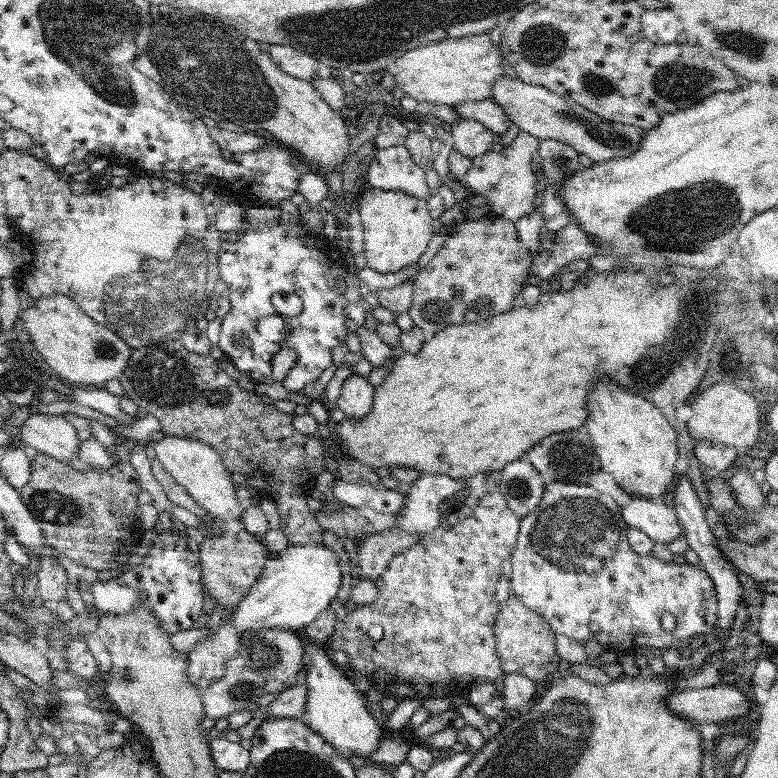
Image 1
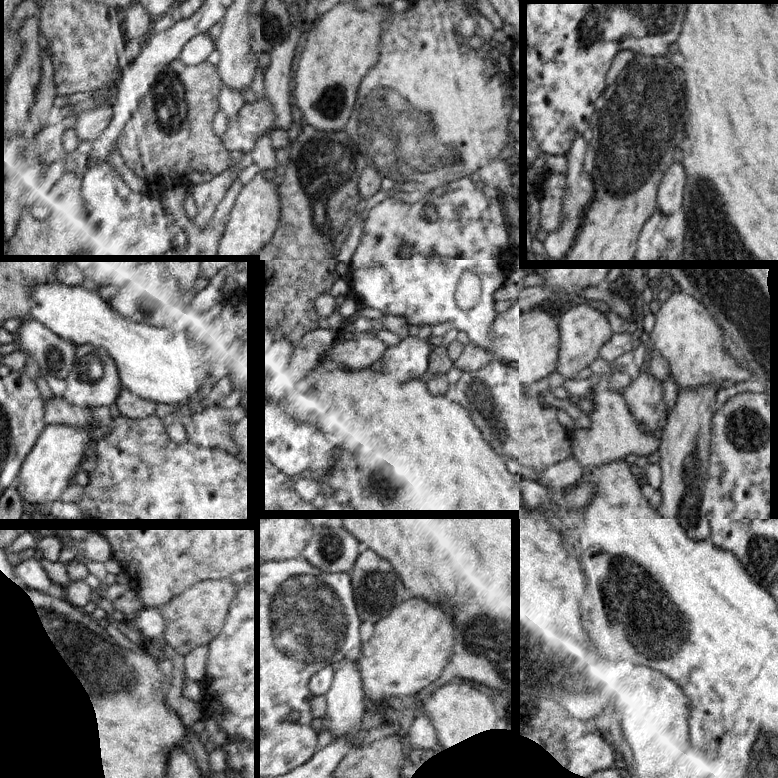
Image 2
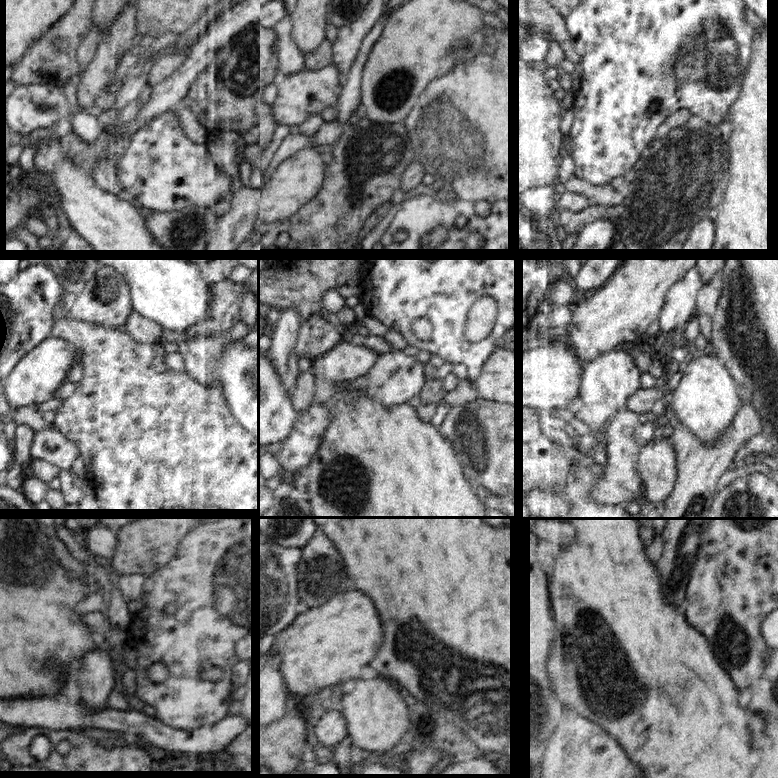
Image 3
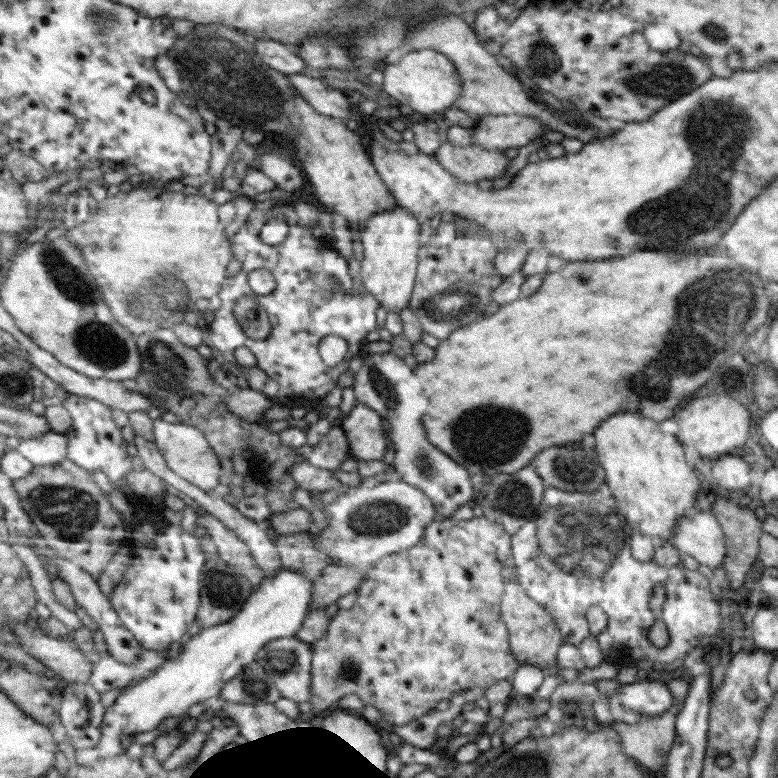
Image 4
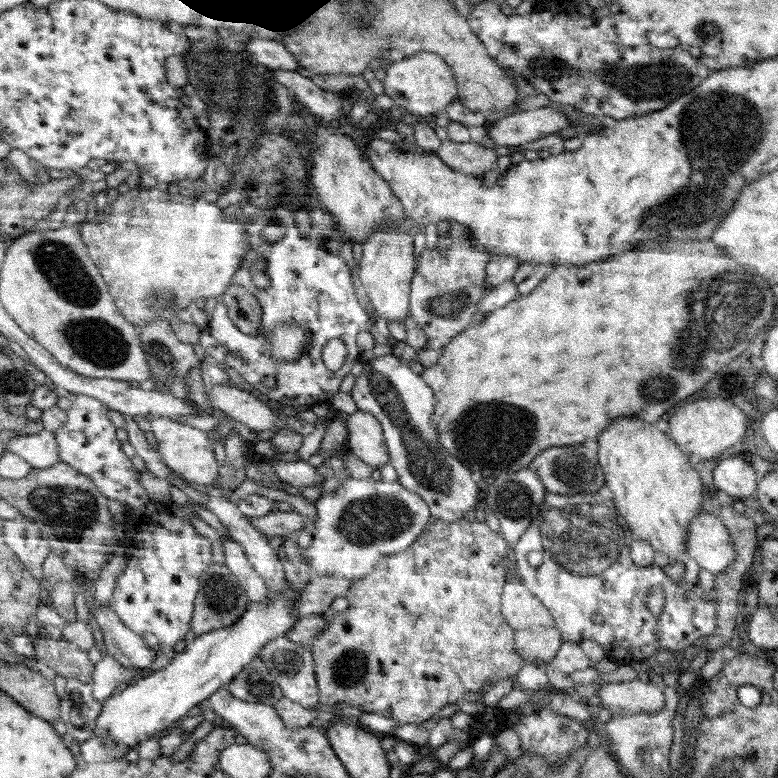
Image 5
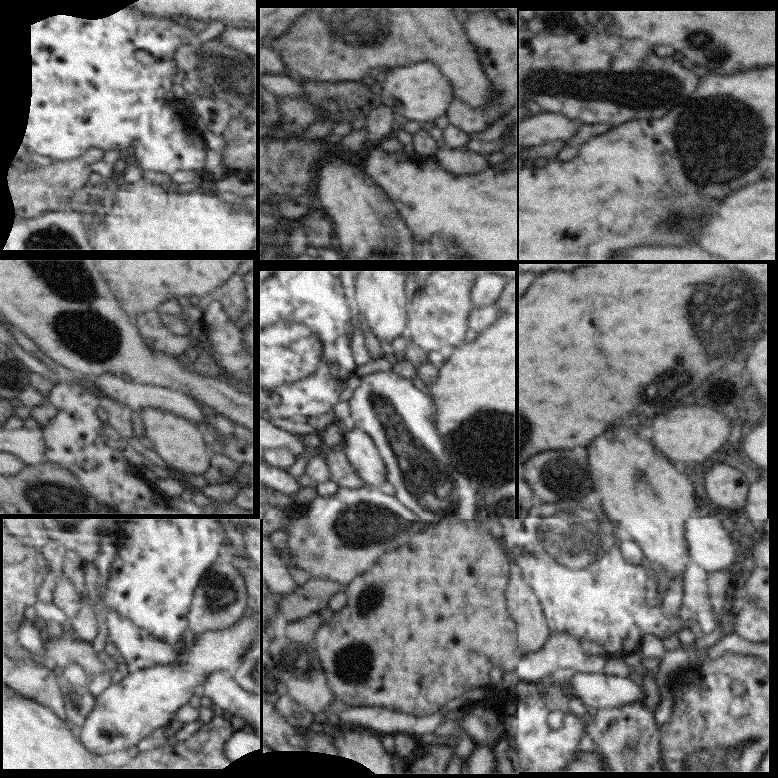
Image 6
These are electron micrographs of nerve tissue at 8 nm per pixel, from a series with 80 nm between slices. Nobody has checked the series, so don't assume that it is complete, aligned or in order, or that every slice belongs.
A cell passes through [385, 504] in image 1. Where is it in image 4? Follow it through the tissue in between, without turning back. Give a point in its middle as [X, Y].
[311, 478]

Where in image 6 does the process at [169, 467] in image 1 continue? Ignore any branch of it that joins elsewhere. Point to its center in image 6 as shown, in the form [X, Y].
[176, 441]

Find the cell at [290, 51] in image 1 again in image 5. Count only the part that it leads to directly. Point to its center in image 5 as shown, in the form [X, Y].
[274, 54]

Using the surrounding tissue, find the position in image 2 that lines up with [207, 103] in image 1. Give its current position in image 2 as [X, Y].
[605, 125]

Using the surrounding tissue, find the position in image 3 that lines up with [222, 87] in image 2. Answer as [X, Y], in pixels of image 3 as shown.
[286, 56]

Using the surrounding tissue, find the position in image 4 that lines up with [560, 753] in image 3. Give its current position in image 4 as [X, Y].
[765, 262]

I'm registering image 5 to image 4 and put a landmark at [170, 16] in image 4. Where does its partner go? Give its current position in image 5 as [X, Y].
[170, 16]

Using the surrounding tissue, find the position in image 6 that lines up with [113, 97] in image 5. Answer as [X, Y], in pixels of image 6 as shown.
[109, 87]

